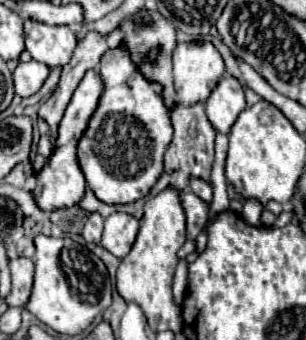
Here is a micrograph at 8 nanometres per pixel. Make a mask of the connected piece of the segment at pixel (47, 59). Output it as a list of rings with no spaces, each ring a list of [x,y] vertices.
[[[25,20],[25,48],[33,60],[53,66],[65,66],[69,62],[77,38],[69,26],[49,26],[35,20]]]

